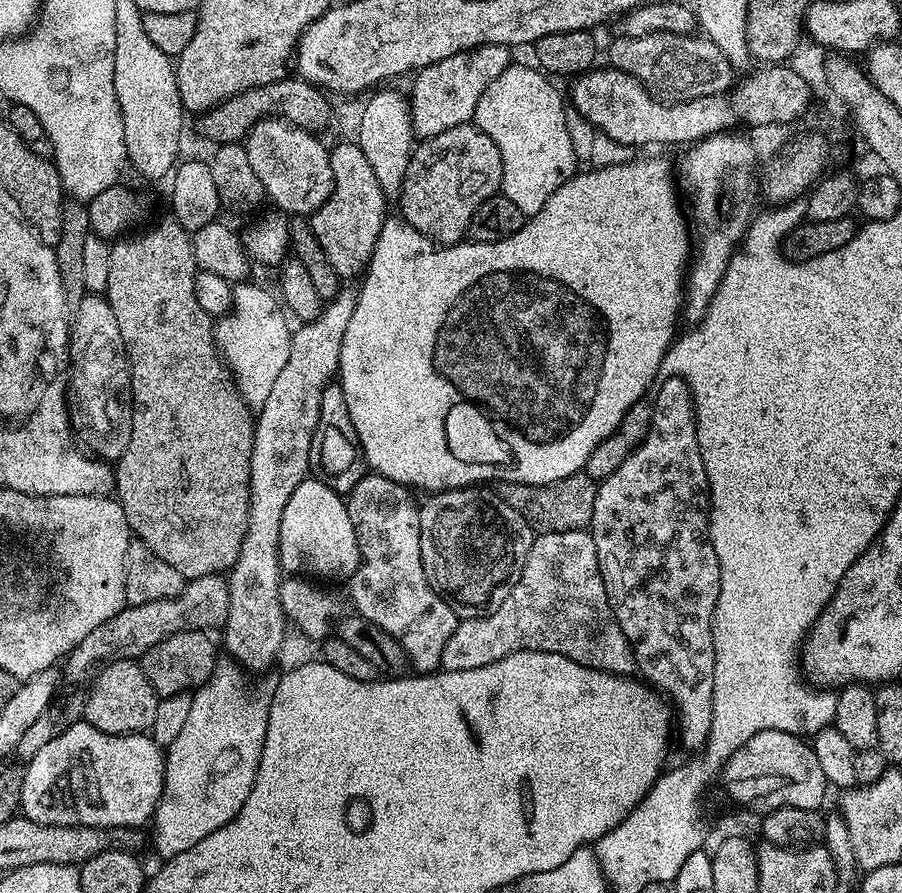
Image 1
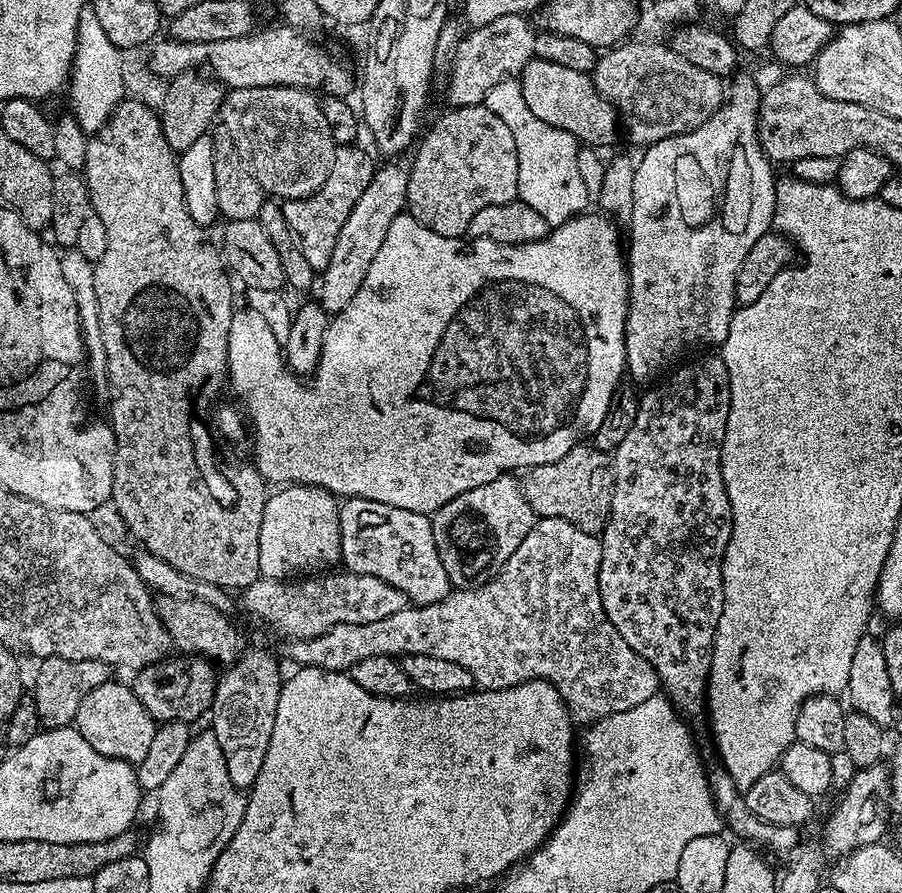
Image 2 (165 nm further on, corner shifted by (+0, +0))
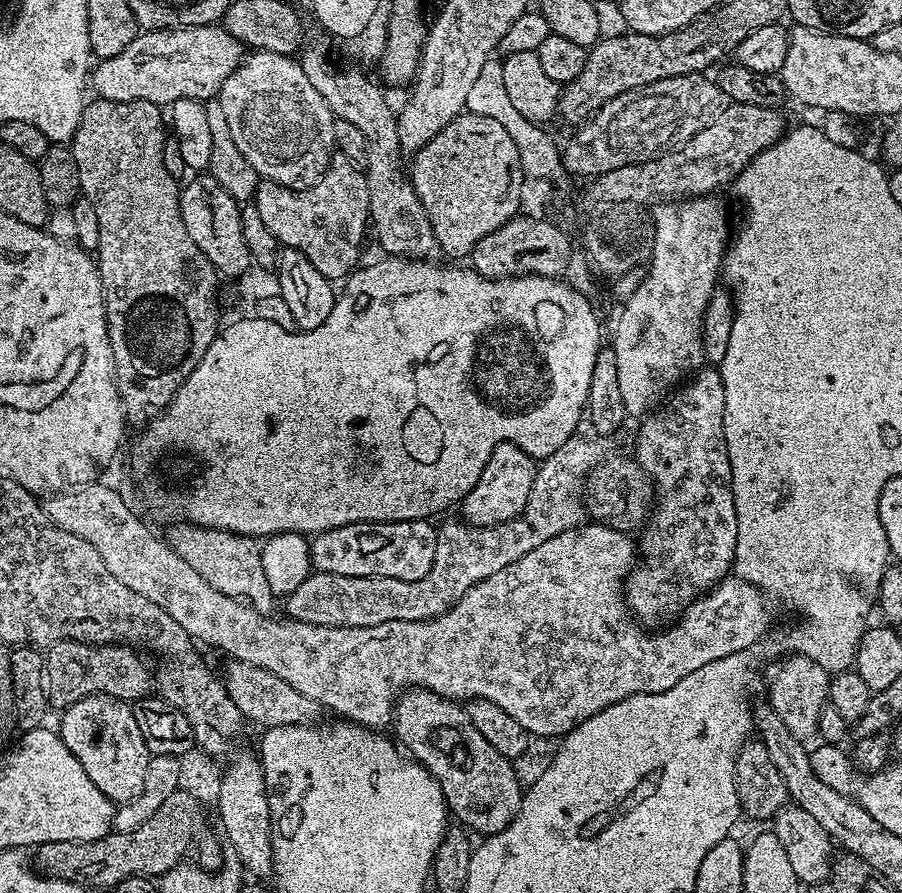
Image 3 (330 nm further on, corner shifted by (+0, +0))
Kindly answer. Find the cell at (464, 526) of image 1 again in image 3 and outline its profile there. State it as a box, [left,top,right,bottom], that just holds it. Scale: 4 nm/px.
[462,442,537,526]

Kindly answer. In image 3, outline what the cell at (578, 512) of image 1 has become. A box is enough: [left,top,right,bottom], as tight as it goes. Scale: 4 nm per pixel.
[582,459,654,534]

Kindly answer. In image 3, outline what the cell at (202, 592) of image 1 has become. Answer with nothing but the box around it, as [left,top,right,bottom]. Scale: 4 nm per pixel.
[286,434,597,628]

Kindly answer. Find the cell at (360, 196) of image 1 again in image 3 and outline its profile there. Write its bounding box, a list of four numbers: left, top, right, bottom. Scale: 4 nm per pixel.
[254,150,370,281]

